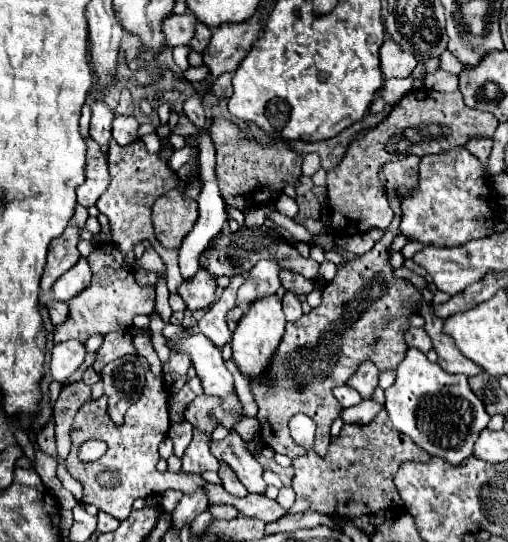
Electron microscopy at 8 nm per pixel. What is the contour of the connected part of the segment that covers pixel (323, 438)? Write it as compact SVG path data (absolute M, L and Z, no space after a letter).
M406 156L404 160L398 160L398 162L386 162L380 168L380 180L386 186L386 194L388 194L388 198L392 202L392 210L394 210L394 220L392 220L390 228L384 230L384 236L374 244L374 248L370 252L366 252L364 256L354 256L338 266L334 280L328 282L322 290L322 304L318 308L310 310L296 322L286 324L286 332L282 336L278 352L274 354L274 360L270 360L270 368L266 370L266 384L250 382L250 392L258 404L256 420L260 422L262 442L278 454L286 454L288 458L294 460L306 452L302 446L294 444L294 440L288 434L288 420L294 414L304 412L304 414L312 416L312 420L318 426L316 452L320 456L324 456L330 446L330 426L340 416L340 410L342 410L338 400L332 394L332 388L344 386L348 376L354 374L364 360L372 360L380 370L388 370L388 368L398 366L398 362L404 358L404 352L408 348L404 342L404 332L410 328L406 316L412 312L410 302L418 302L418 300L422 300L422 296L410 282L406 282L402 278L394 278L392 268L386 264L386 260L388 260L388 246L390 246L392 238L398 234L398 224L400 224L400 212L398 212L400 208L398 208L398 200L394 198L394 188L410 190L416 186L418 162L420 162L420 158Z

